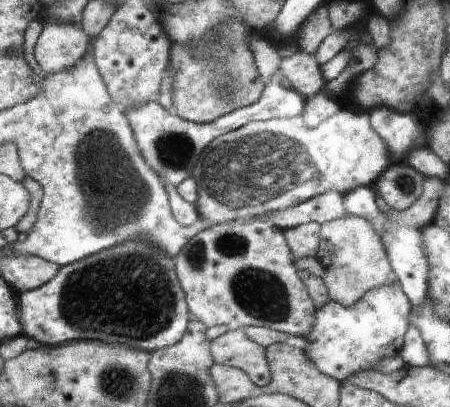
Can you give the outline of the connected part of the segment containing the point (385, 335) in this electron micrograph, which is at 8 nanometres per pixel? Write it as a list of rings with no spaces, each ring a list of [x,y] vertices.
[[[397,281],[369,292],[354,308],[346,308],[331,298],[325,307],[317,308],[315,327],[305,338],[308,342],[305,352],[322,372],[344,385],[354,372],[370,371],[382,358],[402,351],[411,308],[412,302]]]

